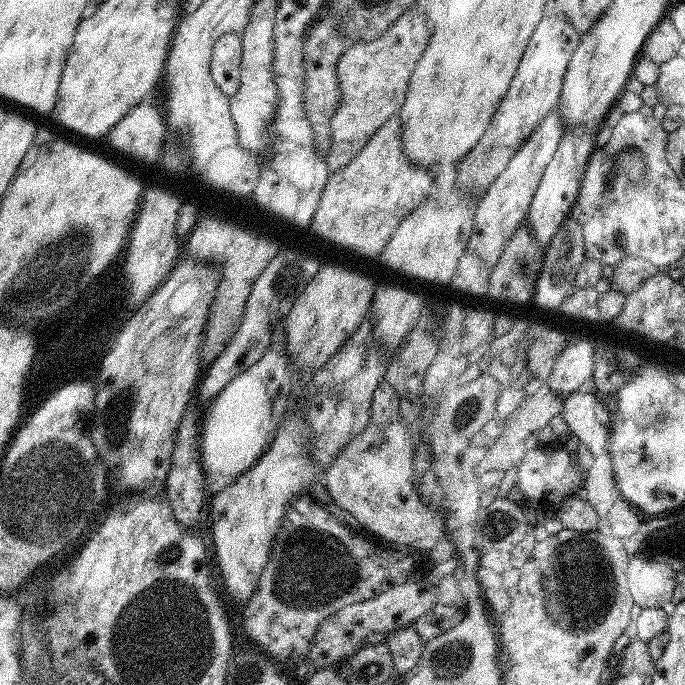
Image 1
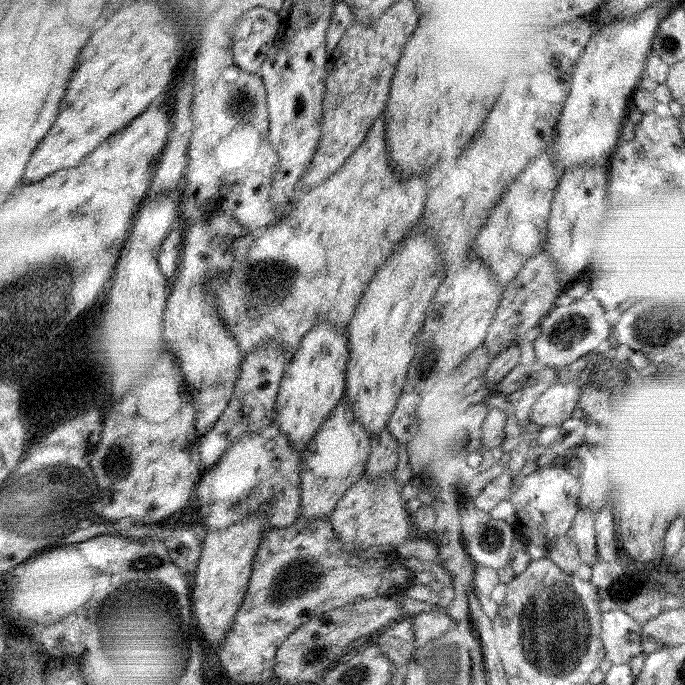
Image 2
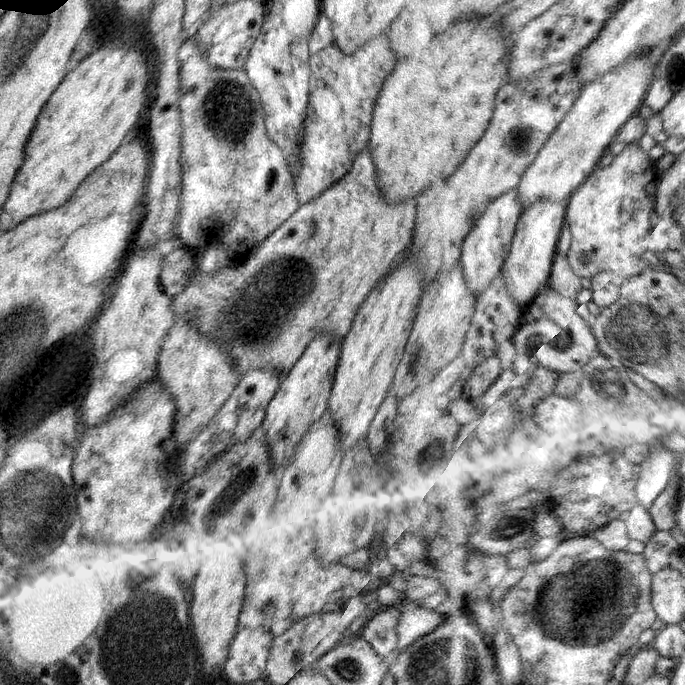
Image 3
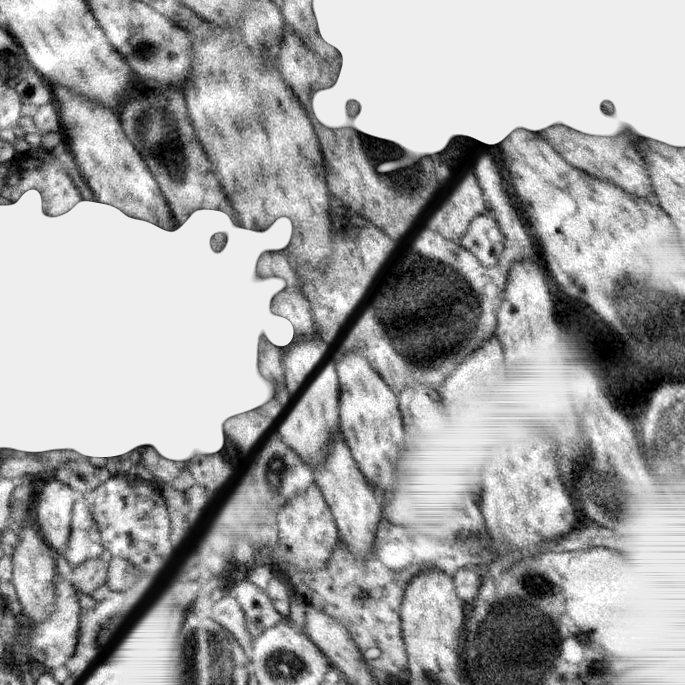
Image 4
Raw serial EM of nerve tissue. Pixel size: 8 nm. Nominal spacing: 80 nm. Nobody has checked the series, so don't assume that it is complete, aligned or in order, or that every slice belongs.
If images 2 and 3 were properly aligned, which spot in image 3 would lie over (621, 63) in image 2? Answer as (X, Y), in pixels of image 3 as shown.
(626, 87)

